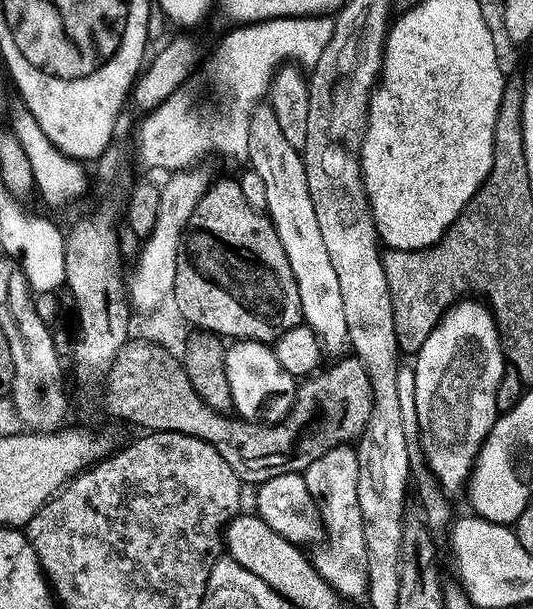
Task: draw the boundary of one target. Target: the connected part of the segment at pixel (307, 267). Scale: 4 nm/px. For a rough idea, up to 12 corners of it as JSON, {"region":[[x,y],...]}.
{"region":[[268,103],[251,115],[248,168],[287,251],[304,324],[349,339],[302,154]]}

